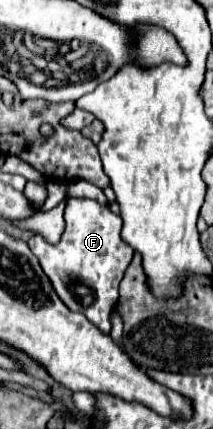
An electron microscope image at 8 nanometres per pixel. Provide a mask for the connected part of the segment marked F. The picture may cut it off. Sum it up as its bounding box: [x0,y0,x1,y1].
[29,198,135,334]

